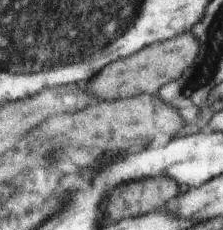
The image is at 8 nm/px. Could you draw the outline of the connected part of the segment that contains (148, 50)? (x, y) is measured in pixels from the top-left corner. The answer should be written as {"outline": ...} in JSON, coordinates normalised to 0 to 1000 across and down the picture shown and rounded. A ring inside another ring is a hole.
{"outline":[[[865,135],[857,152],[812,152],[740,187],[668,196],[596,248],[605,265],[587,265],[578,248],[578,257],[543,257],[507,274],[507,291],[480,291],[444,335],[408,352],[408,378],[390,387],[430,435],[529,439],[650,404],[704,409],[731,378],[807,343],[857,291],[874,287],[883,257],[897,252],[897,222],[901,170],[888,170]]]}

